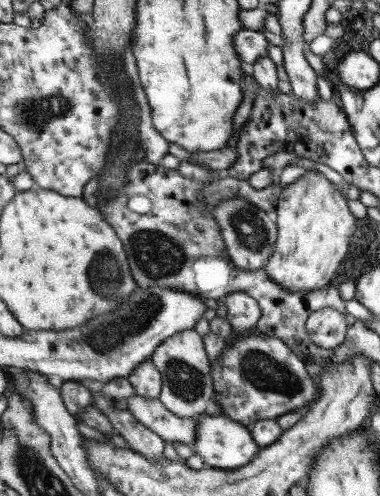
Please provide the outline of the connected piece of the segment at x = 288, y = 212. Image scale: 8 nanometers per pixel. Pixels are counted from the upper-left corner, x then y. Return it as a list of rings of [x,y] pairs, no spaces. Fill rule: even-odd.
[[[310,169],[302,174],[294,183],[282,188],[279,203],[274,216],[279,229],[277,244],[266,267],[271,278],[292,291],[322,290],[334,279],[334,271],[342,265],[344,257],[350,251],[350,243],[358,229],[358,218],[350,211],[348,199],[342,195],[343,188],[338,187],[318,169]]]

